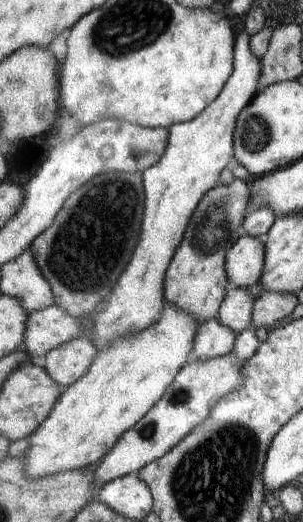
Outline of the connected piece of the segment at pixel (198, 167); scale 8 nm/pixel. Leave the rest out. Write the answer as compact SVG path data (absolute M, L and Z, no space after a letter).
M244 30L236 33L232 72L218 96L191 121L169 126L161 159L139 174L144 187L141 231L131 259L108 295L108 307L102 313L90 315L94 325L92 334L96 333L96 339L92 341L97 349L116 334L144 330L159 319L164 305L165 270L198 201L217 185L221 171L232 164L235 122L240 111L257 93L260 75L261 66L250 50L249 36Z

